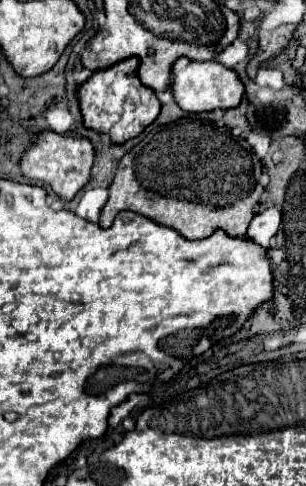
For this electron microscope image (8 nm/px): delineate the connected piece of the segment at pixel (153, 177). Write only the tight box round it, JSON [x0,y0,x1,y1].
[98,117,264,239]

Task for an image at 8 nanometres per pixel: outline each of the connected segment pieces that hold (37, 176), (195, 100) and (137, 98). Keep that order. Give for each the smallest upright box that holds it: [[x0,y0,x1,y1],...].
[[20,129,94,201],[170,57,244,113],[76,59,160,145]]

